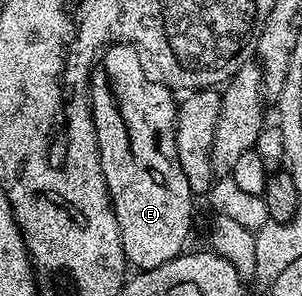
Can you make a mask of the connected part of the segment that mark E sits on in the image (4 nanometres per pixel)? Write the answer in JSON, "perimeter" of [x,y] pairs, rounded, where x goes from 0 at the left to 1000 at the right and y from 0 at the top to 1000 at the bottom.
{"perimeter":[[[371,145],[338,169],[334,189],[318,203],[301,236],[301,399],[315,419],[315,466],[328,486],[334,578],[354,622],[354,642],[368,649],[368,706],[387,726],[407,855],[421,865],[424,899],[447,905],[450,895],[450,912],[460,916],[533,902],[533,889],[560,889],[609,851],[616,828],[606,824],[616,821],[619,797],[632,787],[632,676],[639,676],[626,605],[613,605],[613,578],[599,578],[599,551],[586,537],[586,470],[579,466],[586,328],[576,328],[583,318],[536,270],[510,267],[513,274],[500,274],[497,253],[487,250],[490,223],[480,206],[480,223],[474,223],[470,203],[477,206],[477,196],[450,155],[430,145]]]}

